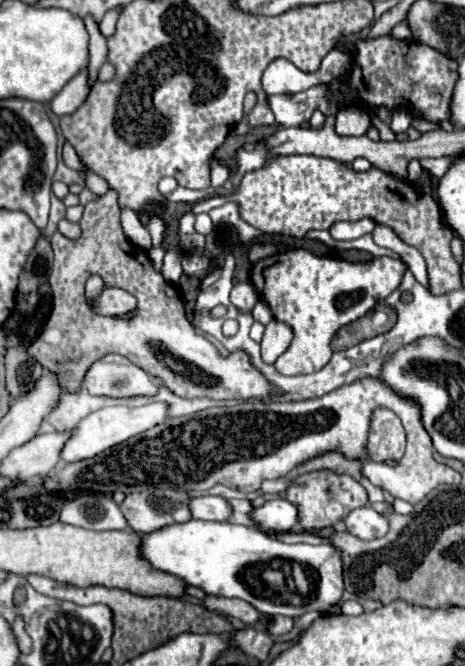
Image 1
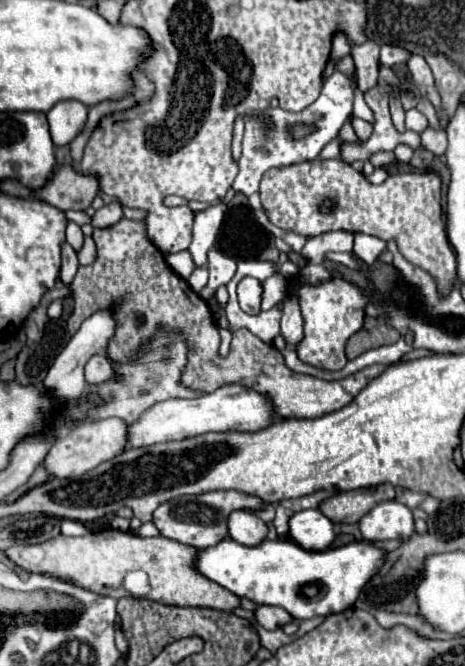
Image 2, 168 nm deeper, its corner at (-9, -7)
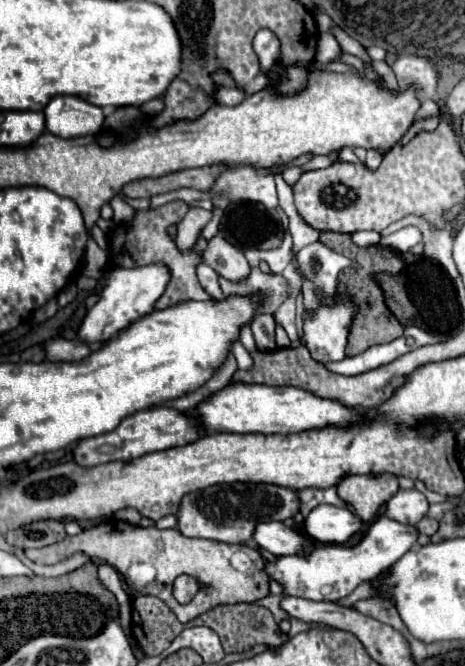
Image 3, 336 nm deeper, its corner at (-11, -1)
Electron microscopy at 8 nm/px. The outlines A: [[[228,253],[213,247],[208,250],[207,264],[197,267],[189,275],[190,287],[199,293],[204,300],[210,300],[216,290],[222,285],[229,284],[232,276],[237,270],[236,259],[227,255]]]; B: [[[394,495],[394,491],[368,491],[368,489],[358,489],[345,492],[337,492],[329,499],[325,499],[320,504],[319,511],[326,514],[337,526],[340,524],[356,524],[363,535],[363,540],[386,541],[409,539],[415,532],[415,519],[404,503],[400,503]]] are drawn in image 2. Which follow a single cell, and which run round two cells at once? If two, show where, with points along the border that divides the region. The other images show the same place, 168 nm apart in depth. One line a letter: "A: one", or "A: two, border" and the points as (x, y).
A: two, border (206, 266), (208, 280), (200, 293)
B: two, border (396, 499), (378, 502), (358, 523)

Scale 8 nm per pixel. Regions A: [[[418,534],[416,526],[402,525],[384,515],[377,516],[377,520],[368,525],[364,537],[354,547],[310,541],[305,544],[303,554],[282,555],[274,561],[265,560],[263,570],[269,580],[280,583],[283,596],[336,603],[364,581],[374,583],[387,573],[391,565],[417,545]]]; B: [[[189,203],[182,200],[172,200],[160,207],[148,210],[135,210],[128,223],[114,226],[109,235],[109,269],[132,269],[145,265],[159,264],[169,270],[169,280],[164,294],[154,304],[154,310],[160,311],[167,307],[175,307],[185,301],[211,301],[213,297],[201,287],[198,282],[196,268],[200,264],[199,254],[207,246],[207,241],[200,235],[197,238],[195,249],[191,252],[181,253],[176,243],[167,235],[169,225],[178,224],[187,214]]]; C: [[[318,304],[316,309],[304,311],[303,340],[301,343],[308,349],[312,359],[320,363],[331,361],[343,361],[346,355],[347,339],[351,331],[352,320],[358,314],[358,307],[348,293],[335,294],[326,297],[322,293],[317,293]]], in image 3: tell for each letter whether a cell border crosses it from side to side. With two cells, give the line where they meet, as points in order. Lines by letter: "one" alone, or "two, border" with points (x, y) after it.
A: one
B: one
C: one

